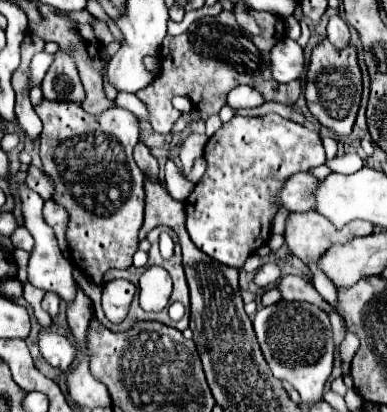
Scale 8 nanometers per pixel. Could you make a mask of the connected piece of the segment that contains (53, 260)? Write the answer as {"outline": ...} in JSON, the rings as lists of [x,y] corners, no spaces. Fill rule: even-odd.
{"outline":[[[19,187],[19,195],[21,195],[21,201],[23,201],[23,217],[25,217],[25,227],[29,229],[29,233],[33,235],[35,239],[35,245],[33,245],[33,251],[31,251],[31,257],[29,257],[29,265],[27,265],[27,279],[29,283],[33,283],[35,287],[43,289],[43,291],[55,291],[61,295],[61,299],[65,301],[65,305],[69,307],[73,301],[75,301],[75,295],[77,295],[77,283],[71,275],[73,271],[73,265],[71,261],[65,261],[65,257],[61,257],[61,251],[57,249],[57,239],[53,237],[53,229],[49,229],[49,225],[45,225],[43,217],[41,217],[41,209],[43,209],[43,199],[41,195],[27,187]]]}

